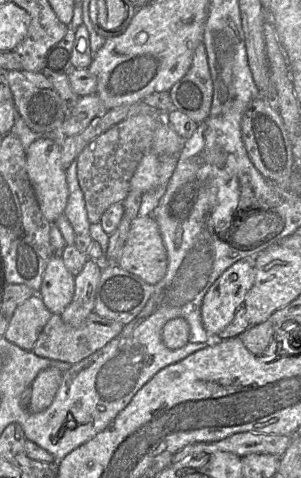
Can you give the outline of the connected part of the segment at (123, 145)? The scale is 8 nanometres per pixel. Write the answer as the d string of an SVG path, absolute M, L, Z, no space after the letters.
M143 113L114 125L81 151L77 157L77 178L84 194L90 224L100 223L106 209L115 203L123 203L130 192L130 180L144 155L151 150L153 137L165 114Z

